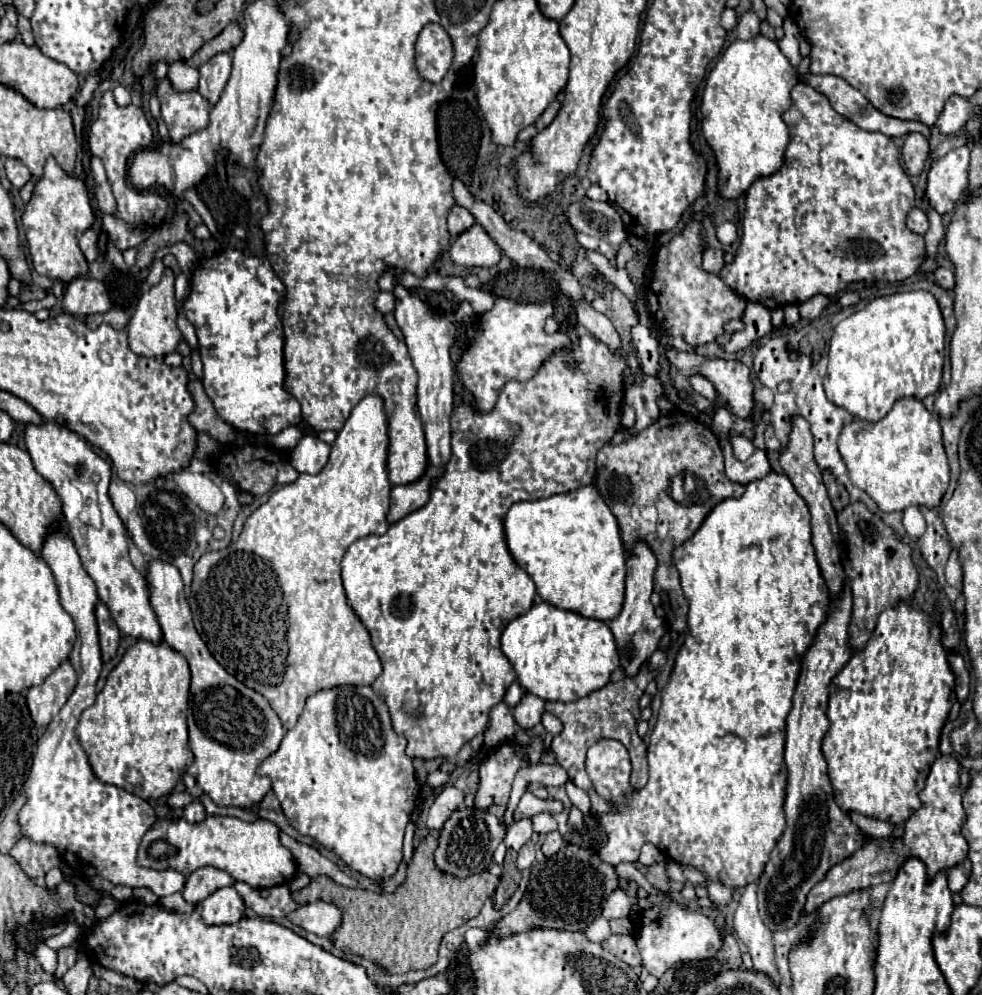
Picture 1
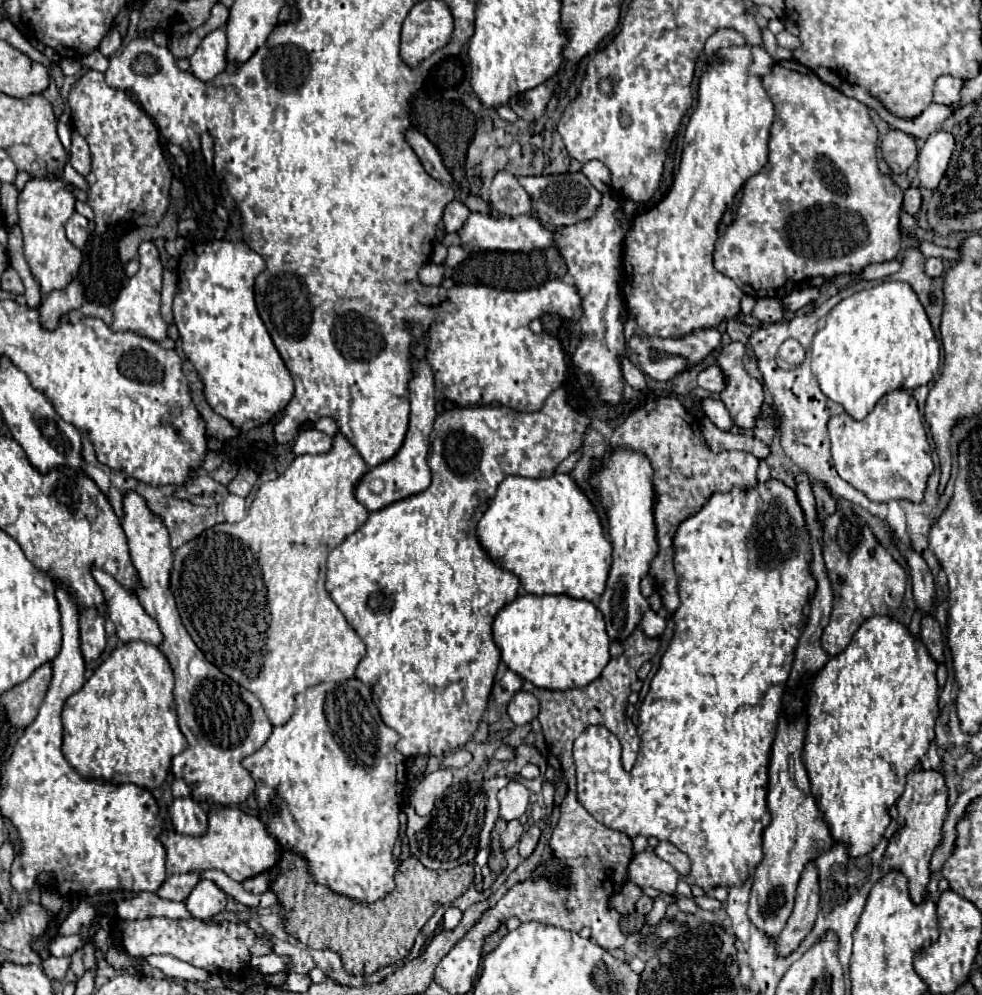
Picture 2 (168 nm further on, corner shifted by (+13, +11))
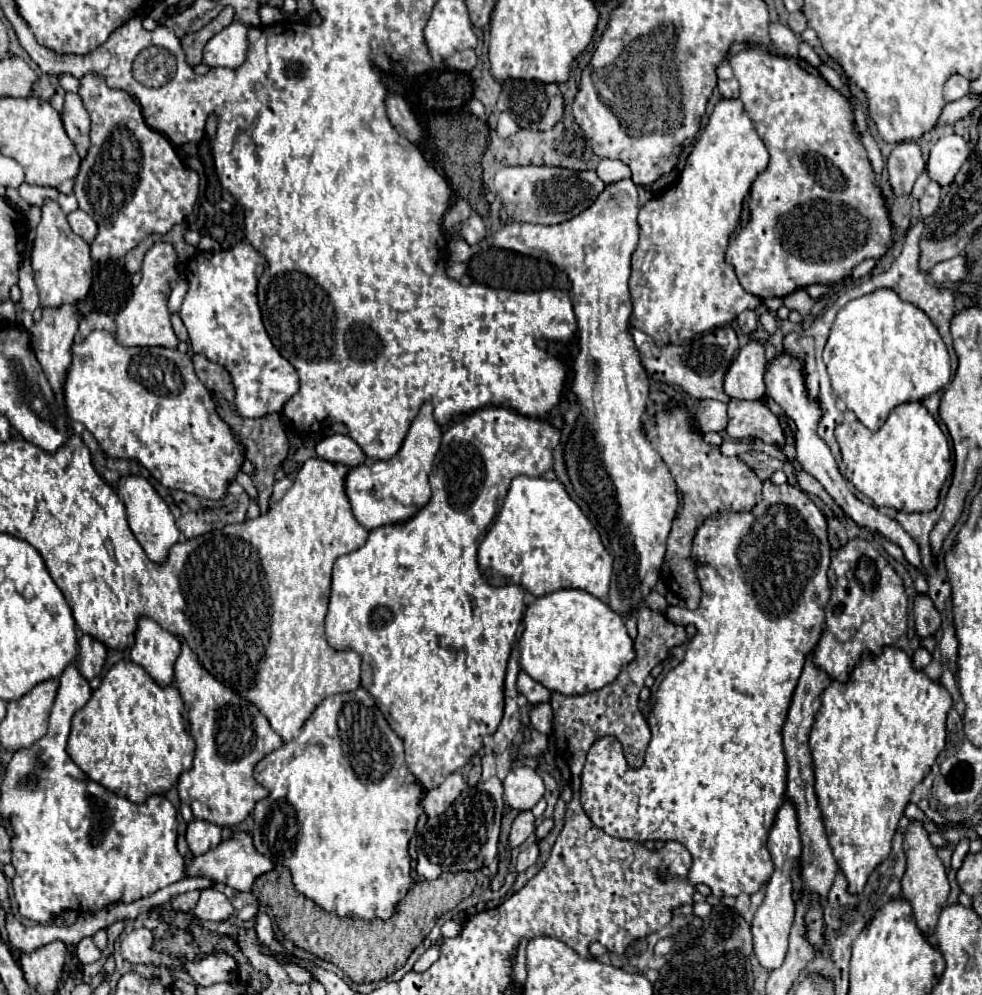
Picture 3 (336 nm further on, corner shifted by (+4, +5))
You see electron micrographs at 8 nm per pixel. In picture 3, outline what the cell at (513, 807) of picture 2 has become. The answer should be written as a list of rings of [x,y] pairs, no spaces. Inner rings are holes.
[[[527,765],[513,767],[503,781],[503,789],[505,789],[505,803],[519,811],[533,809],[533,805],[545,793],[541,775]]]

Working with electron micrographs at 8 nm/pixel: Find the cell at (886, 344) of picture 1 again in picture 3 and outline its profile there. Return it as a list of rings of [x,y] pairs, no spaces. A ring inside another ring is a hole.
[[[887,289],[861,295],[839,309],[823,361],[835,395],[871,431],[877,431],[895,407],[923,401],[951,379],[949,353],[931,319]]]

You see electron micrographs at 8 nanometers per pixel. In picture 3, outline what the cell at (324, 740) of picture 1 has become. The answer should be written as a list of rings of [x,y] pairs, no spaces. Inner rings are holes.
[[[363,687],[353,693],[327,697],[291,743],[285,743],[257,763],[255,779],[271,795],[255,805],[253,845],[275,865],[291,871],[293,887],[301,895],[323,911],[349,919],[389,919],[397,911],[399,901],[413,883],[409,841],[423,813],[421,801],[425,789],[405,765],[403,741],[389,727],[373,697]]]

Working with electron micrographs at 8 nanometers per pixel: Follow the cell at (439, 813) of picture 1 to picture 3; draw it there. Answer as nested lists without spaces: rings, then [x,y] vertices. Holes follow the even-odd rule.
[[[459,773],[449,775],[437,789],[427,791],[425,795],[425,815],[427,817],[435,817],[441,815],[459,795],[461,791],[467,787],[467,783],[463,781],[463,777]]]

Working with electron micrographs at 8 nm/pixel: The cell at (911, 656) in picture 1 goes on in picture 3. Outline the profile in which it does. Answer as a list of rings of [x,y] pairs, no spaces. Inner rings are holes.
[[[885,647],[881,655],[863,657],[847,683],[833,681],[821,695],[821,709],[809,739],[815,793],[829,845],[839,871],[849,883],[849,893],[861,893],[875,867],[889,857],[891,839],[911,799],[913,787],[925,779],[937,755],[945,749],[945,719],[951,705],[951,695],[923,671],[915,671],[911,659],[895,647]]]

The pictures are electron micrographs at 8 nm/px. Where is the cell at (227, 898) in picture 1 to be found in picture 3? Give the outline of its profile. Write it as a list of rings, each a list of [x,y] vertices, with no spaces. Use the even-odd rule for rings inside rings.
[[[209,887],[209,889],[201,891],[201,897],[199,897],[193,913],[199,919],[225,921],[225,919],[229,919],[235,913],[235,909],[233,909],[231,901],[223,893],[219,893],[219,891],[215,891],[215,889]]]

